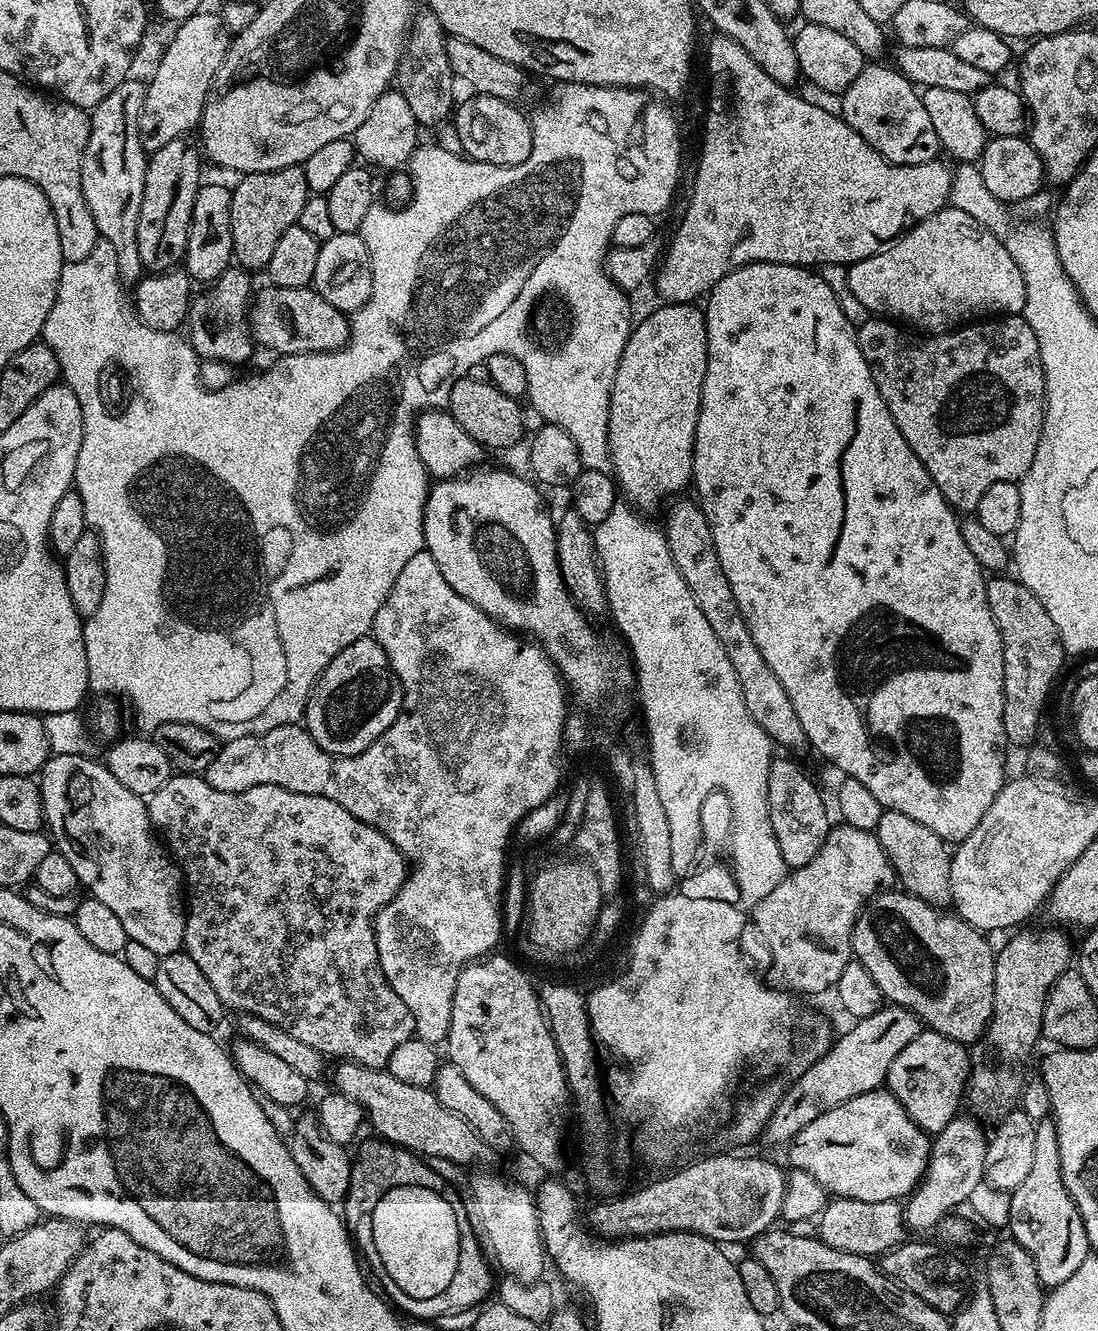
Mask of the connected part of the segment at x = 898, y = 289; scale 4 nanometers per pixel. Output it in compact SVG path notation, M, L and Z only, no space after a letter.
M946 206L942 210L930 214L930 218L918 222L913 228L908 229L899 238L893 240L888 247L883 248L882 251L875 252L870 258L862 258L858 262L847 265L847 269L850 290L854 294L854 298L858 298L858 302L862 302L862 306L866 306L869 314L876 318L899 322L909 329L919 330L924 334L951 332L961 327L965 322L972 322L977 318L1014 316L1023 313L1026 306L1026 282L1022 278L1022 270L1018 270L1018 262L1014 262L1014 258L1010 258L1010 250L1006 250L1003 240L995 236L982 222L978 222L978 218L970 218L970 214L951 206Z

